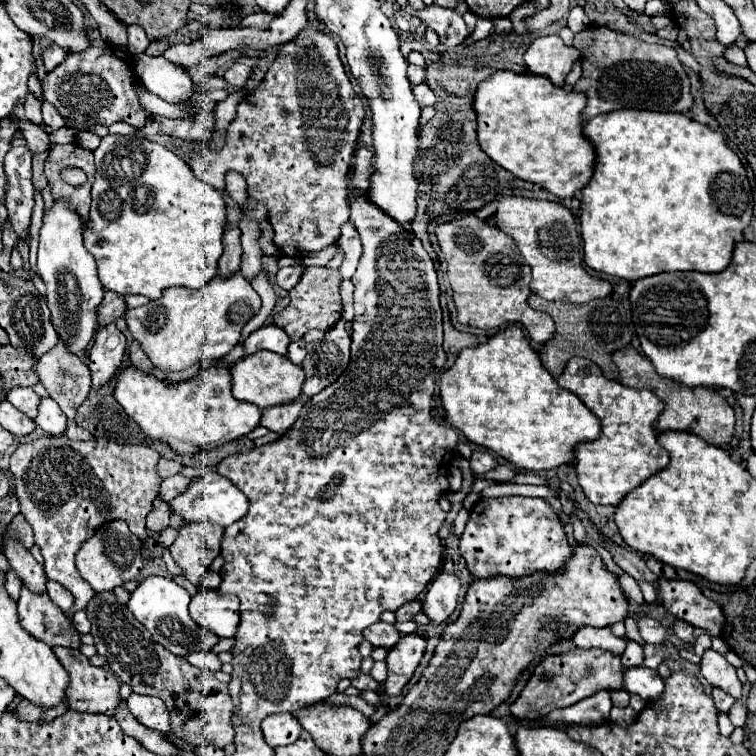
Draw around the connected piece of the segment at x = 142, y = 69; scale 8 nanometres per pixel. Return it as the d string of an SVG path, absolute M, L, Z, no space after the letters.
M135 55L133 71L141 85L169 103L183 103L193 95L193 83L187 71L177 65L173 67L165 57Z

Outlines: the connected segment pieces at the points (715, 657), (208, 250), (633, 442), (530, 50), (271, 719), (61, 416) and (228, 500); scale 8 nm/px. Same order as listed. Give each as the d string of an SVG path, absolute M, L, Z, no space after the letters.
M713 649L705 651L705 655L701 659L701 675L713 687L721 687L729 695L733 695L737 701L741 701L741 697L743 697L743 685L737 679L735 667L721 653L717 653Z
M105 135L95 149L97 177L91 191L91 219L85 229L85 247L97 261L101 285L121 295L139 293L149 299L162 297L163 289L191 287L201 289L217 275L217 261L223 253L223 233L227 209L223 197L209 183L201 181L171 149L149 141L123 135Z
M585 357L569 359L557 383L575 393L601 421L601 437L579 443L575 449L577 479L591 503L619 505L627 493L669 465L671 457L659 445L655 431L655 421L665 405L651 391L635 391L607 379L597 363Z
M545 35L527 47L523 59L531 73L545 75L555 85L563 85L573 61L581 59L581 53L575 47L567 47L557 35Z
M277 713L277 715L265 717L263 735L265 735L267 745L271 745L271 747L295 743L299 733L301 733L301 725L297 723L297 719L291 713Z
M41 397L39 415L37 415L35 423L39 427L43 427L51 435L61 435L65 431L65 427L67 427L65 413L61 411L61 407L51 397Z
M205 473L197 479L191 479L187 489L183 493L179 493L175 499L171 499L167 505L169 505L171 513L177 513L185 523L209 521L209 523L217 523L221 527L229 527L231 523L239 521L241 517L247 515L247 509L249 509L247 497L229 479L225 479L219 473Z

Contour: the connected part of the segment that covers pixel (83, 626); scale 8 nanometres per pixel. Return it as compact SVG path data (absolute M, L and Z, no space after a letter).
M81 609L81 611L77 611L77 613L73 615L73 625L75 625L75 629L77 629L79 633L89 633L91 623L89 623L89 619L87 619L87 611L85 611L85 609Z

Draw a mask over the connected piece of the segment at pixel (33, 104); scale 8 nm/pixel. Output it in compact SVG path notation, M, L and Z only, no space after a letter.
M31 91L27 93L27 99L25 99L25 117L29 121L37 123L37 125L43 123L43 119L41 119L41 103L39 103L39 99Z

